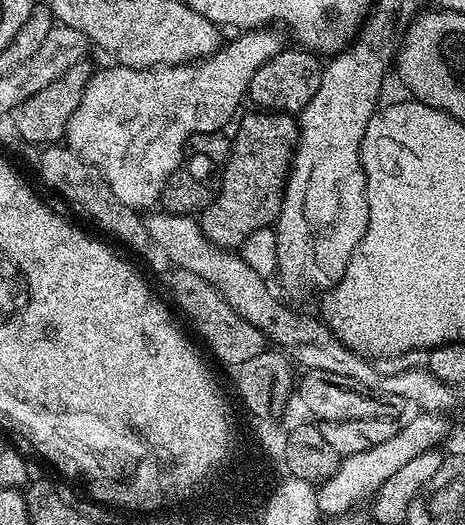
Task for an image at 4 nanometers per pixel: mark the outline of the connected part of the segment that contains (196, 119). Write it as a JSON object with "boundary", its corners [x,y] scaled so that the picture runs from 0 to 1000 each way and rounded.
{"boundary":[[[587,50],[520,59],[495,84],[477,82],[456,107],[404,122],[359,122],[344,130],[241,126],[219,137],[202,135],[170,202],[161,202],[161,217],[144,232],[138,272],[183,310],[219,328],[230,354],[260,385],[292,400],[335,398],[359,339],[391,318],[389,295],[402,290],[409,263],[430,251],[473,251],[501,219],[512,219],[510,204],[518,189],[529,189],[548,133],[604,99],[609,78],[596,61],[602,59]]]}

